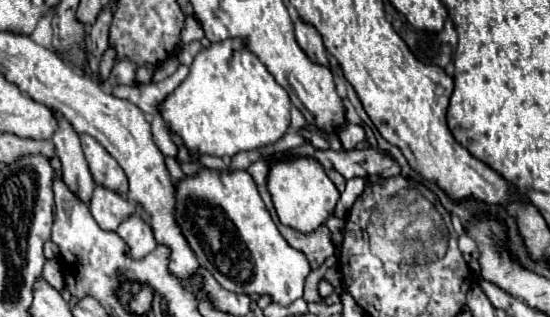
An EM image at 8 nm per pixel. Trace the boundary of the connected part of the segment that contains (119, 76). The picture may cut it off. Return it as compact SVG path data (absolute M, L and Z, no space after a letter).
M120 59L118 63L114 63L114 69L110 73L110 83L116 85L134 85L134 77L136 77L136 63L128 61L128 59Z

